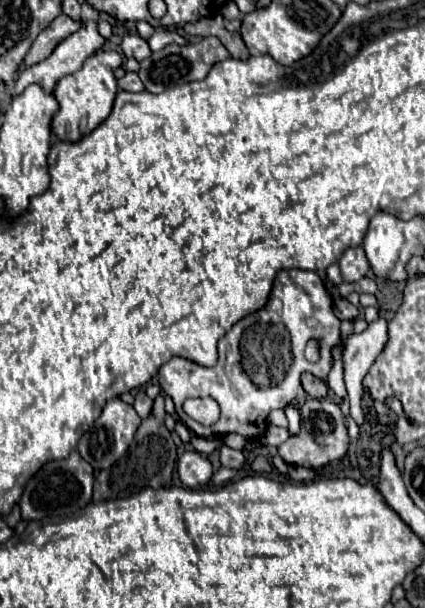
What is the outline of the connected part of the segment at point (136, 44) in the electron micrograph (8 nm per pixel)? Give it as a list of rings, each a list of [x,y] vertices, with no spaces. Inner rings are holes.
[[[128,33],[121,42],[121,48],[126,58],[134,58],[137,61],[143,61],[151,55],[151,49],[147,41],[142,39],[138,34]]]

